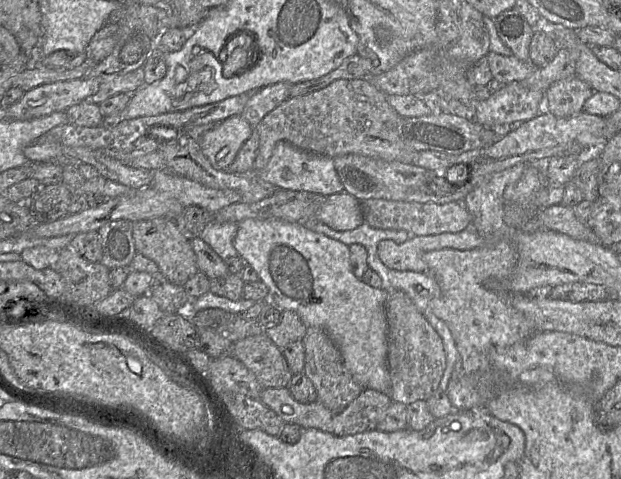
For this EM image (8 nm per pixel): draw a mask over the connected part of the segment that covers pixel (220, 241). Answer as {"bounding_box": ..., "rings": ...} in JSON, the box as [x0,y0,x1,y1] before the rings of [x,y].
{"bounding_box":[198,216,239,260],"rings":[[[211,216],[211,219],[198,236],[225,260],[229,257],[239,256],[233,245],[236,232],[236,223],[219,223]]]}

